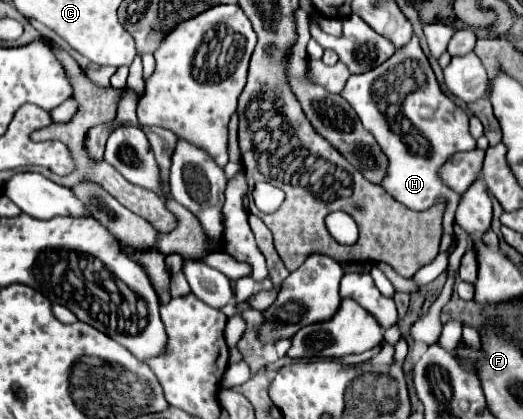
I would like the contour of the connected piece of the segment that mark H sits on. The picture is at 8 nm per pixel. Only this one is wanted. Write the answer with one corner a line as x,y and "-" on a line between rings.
412,36
412,40
406,46
396,50
384,64
376,66
374,70
358,74
358,76
350,76
344,90
340,92
340,96
348,100
348,104
354,108
354,112
362,120
364,128
372,132
372,136
384,148
384,154
390,160
388,174
386,174
386,178
382,182
384,190
410,210
428,210
436,202
438,196
446,196
448,204
446,204
446,210
444,210
444,232
452,232
454,212
456,212
458,202
460,202
462,196
456,194
452,188
448,188
440,180
438,170
452,154
474,150
476,140
468,132
468,114
462,108
458,108
440,90
438,80
436,80
436,76
434,76
434,72
432,72
432,68
428,64
428,58
424,56
424,52
420,48
418,36

